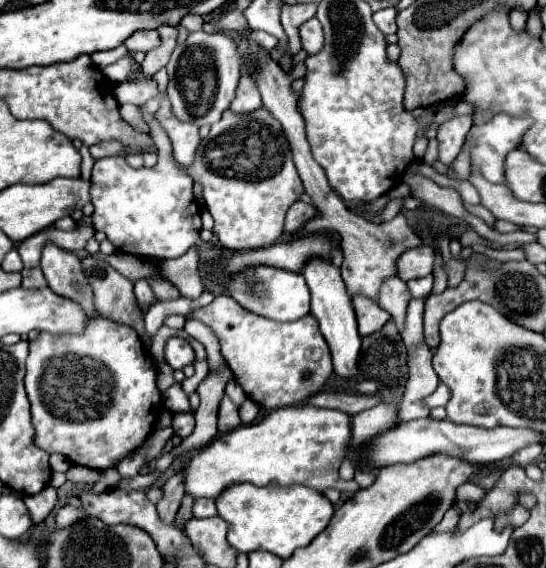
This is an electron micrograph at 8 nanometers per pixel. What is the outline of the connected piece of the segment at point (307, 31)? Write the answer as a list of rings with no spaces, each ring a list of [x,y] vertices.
[[[311,18],[301,26],[301,42],[303,42],[303,50],[307,54],[317,54],[321,50],[323,28],[317,18]]]

